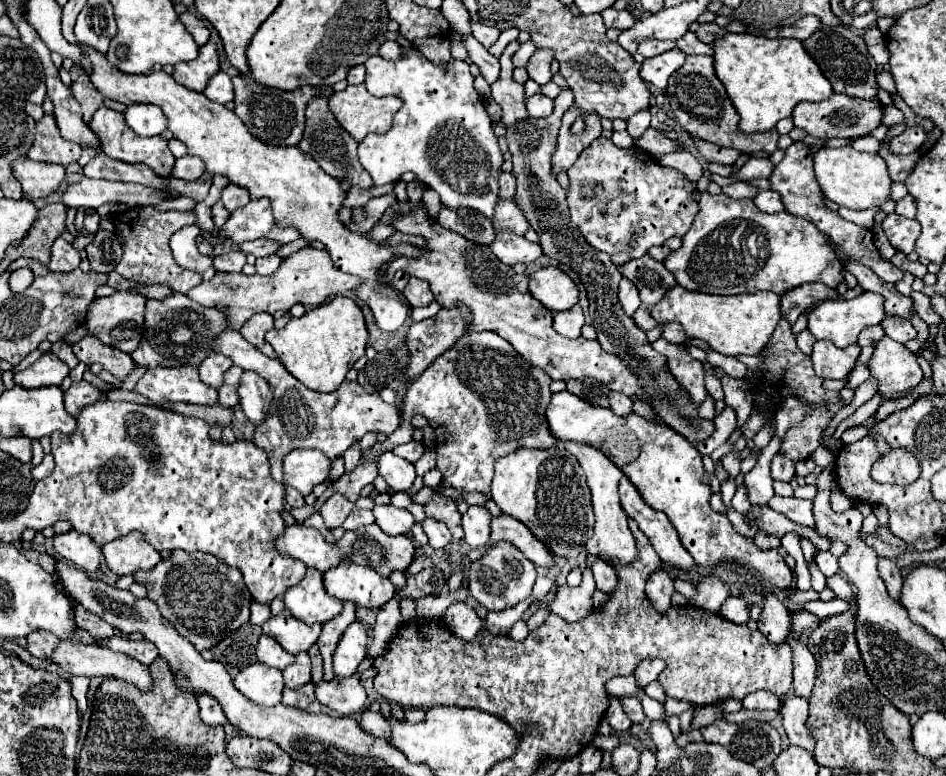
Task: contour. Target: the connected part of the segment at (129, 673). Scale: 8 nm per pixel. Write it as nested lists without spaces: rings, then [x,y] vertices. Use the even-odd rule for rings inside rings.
[[[60,642],[56,648],[56,656],[52,656],[52,662],[60,664],[66,672],[72,676],[88,676],[88,678],[114,678],[114,680],[124,680],[128,684],[134,684],[142,692],[150,692],[154,678],[150,672],[150,666],[138,662],[132,656],[126,656],[122,652],[112,652],[110,648],[100,648],[96,644],[64,644]]]

